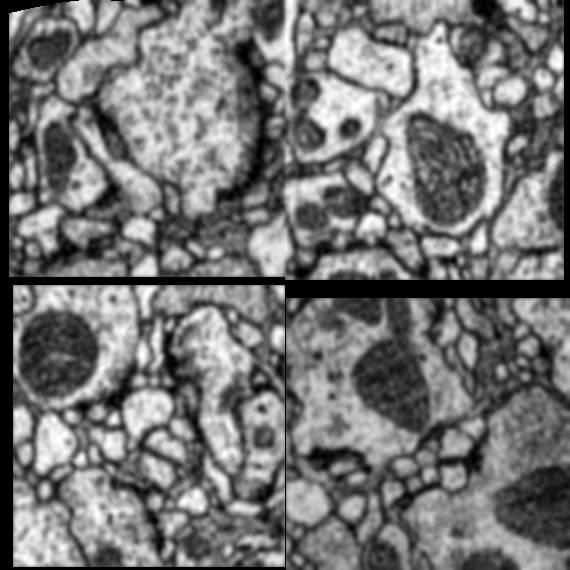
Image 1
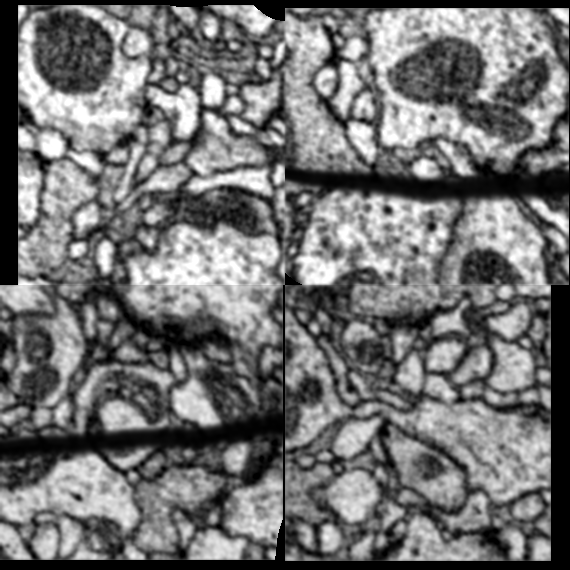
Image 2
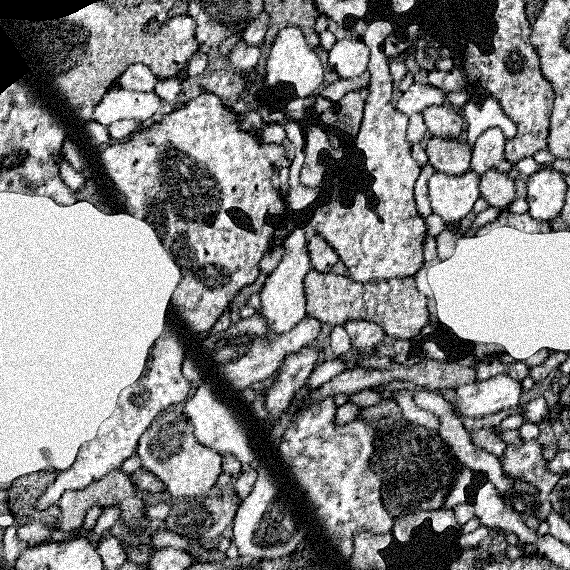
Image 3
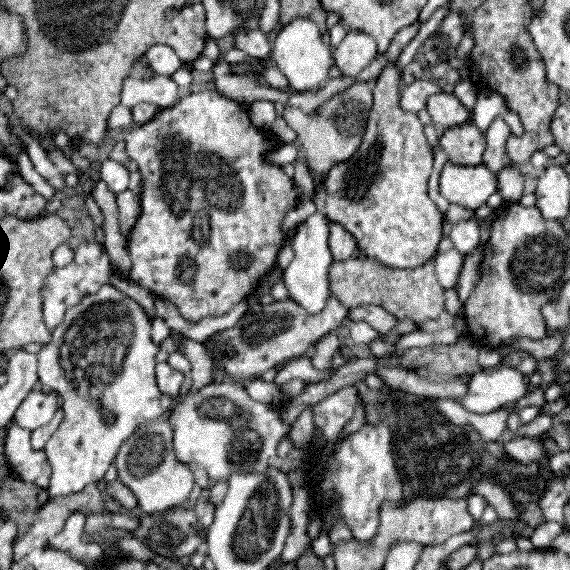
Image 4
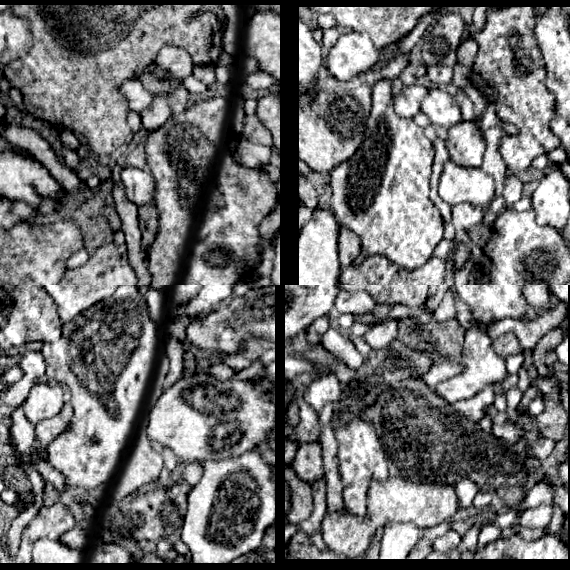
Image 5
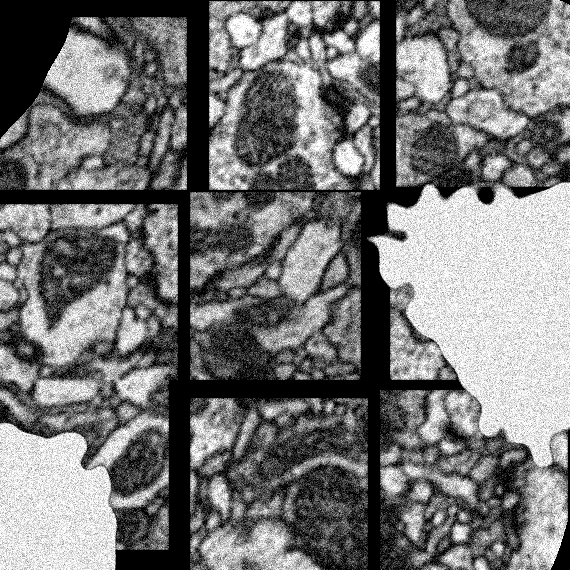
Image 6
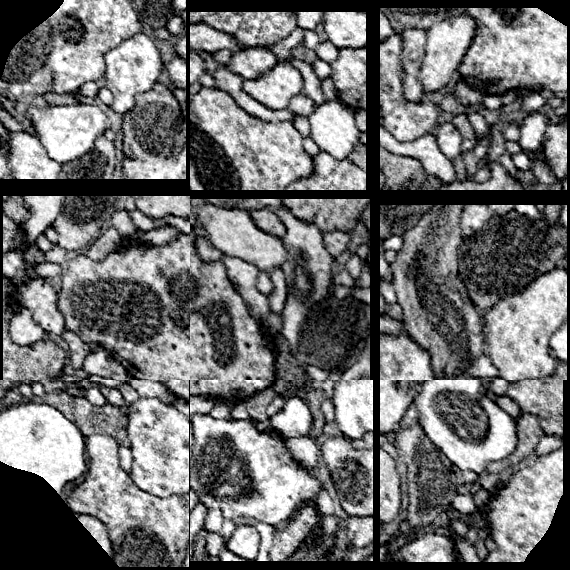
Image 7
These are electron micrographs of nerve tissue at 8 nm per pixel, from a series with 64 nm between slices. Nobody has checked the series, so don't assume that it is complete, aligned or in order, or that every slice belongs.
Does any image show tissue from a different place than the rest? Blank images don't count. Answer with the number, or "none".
none

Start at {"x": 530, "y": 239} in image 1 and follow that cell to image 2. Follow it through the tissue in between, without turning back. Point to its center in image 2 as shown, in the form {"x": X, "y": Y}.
{"x": 497, "y": 261}

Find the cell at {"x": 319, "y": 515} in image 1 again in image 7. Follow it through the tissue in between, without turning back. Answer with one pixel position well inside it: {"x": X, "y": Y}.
{"x": 67, "y": 131}

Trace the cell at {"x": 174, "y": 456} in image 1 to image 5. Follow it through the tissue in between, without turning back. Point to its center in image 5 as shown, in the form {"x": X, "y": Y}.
{"x": 466, "y": 146}

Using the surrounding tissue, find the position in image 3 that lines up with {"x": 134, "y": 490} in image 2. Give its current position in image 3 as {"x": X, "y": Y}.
{"x": 117, "y": 474}

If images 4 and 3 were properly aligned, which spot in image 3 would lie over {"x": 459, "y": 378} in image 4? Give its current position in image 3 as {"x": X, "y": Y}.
{"x": 445, "y": 387}

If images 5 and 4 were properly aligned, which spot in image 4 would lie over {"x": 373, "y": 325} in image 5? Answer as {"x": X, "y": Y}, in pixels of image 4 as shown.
{"x": 386, "y": 339}

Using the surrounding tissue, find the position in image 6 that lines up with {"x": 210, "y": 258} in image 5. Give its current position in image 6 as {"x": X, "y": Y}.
{"x": 231, "y": 241}

